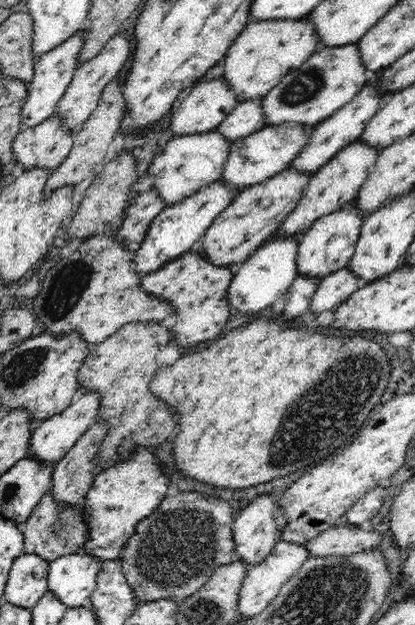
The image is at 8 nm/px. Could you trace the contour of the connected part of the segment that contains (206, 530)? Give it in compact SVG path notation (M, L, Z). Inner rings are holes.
M183 491L176 496L165 497L153 514L137 524L135 534L129 538L119 557L123 563L123 573L137 595L137 602L149 603L165 597L183 600L199 592L209 582L216 567L236 561L237 545L233 539L232 527L236 517L231 504L225 498L211 496L207 492Z

